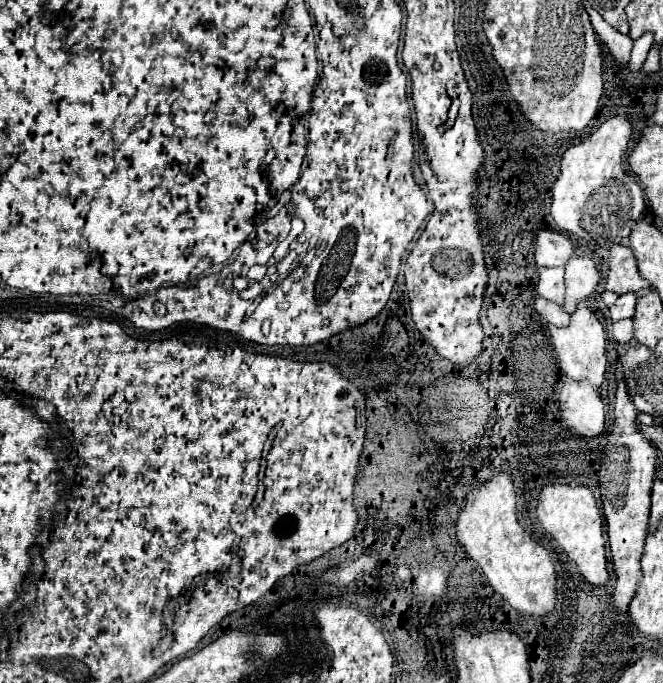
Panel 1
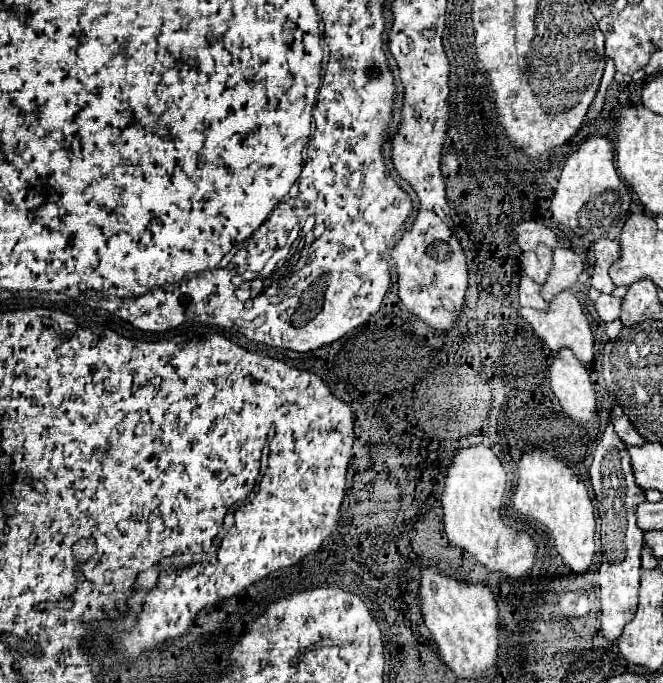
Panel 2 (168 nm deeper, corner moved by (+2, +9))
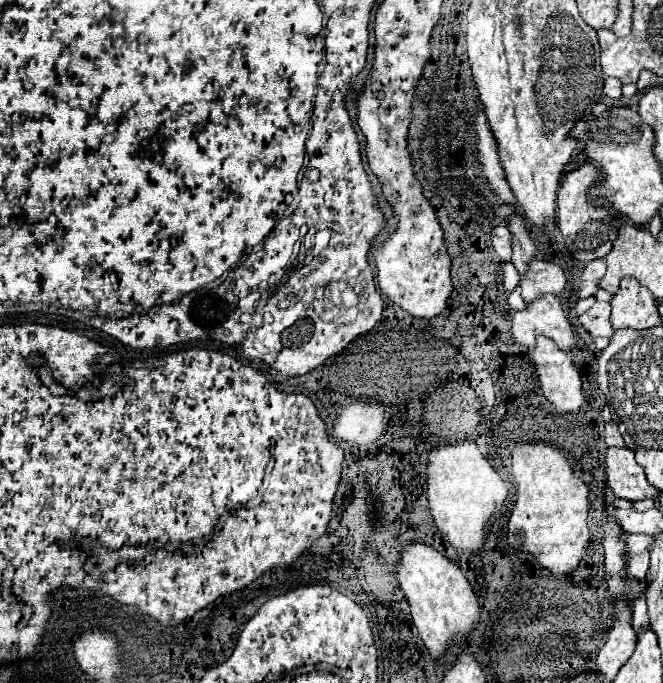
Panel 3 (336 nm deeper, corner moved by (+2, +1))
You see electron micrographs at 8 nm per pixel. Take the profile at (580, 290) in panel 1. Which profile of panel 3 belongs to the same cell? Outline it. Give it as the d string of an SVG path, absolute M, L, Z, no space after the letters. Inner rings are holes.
M535 260L527 276L521 278L523 300L533 302L545 294L559 296L567 286L565 270L551 260Z

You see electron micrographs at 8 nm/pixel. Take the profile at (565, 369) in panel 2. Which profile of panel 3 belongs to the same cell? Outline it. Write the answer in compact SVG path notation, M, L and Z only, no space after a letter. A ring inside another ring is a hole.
M545 336L537 337L537 343L529 354L535 364L543 396L559 410L577 410L583 404L583 386L571 356Z

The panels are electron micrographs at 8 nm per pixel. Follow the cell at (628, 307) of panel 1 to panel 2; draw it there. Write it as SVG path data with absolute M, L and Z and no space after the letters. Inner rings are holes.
M601 294L595 300L595 310L603 322L617 320L621 314L621 298L613 298L611 294Z

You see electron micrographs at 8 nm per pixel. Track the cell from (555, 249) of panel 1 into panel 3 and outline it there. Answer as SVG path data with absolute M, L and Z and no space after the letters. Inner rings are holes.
M499 224L493 230L493 248L503 262L509 262L513 256L513 234L507 224Z

